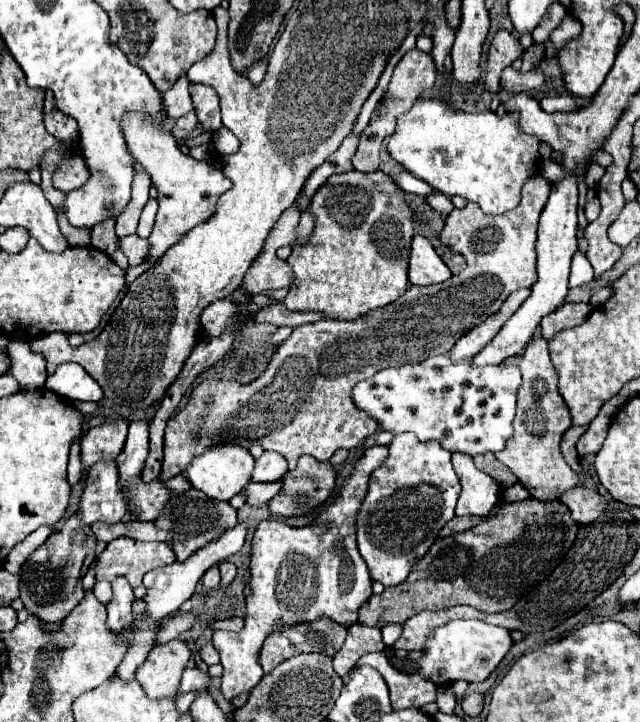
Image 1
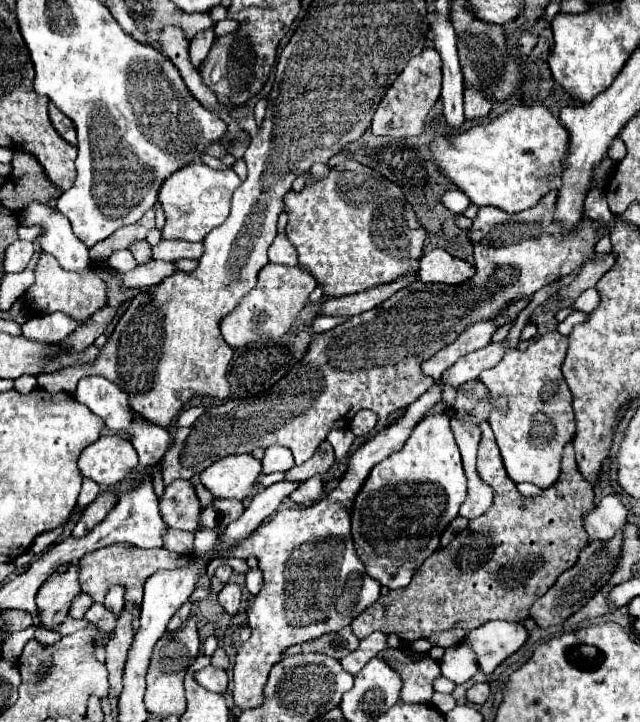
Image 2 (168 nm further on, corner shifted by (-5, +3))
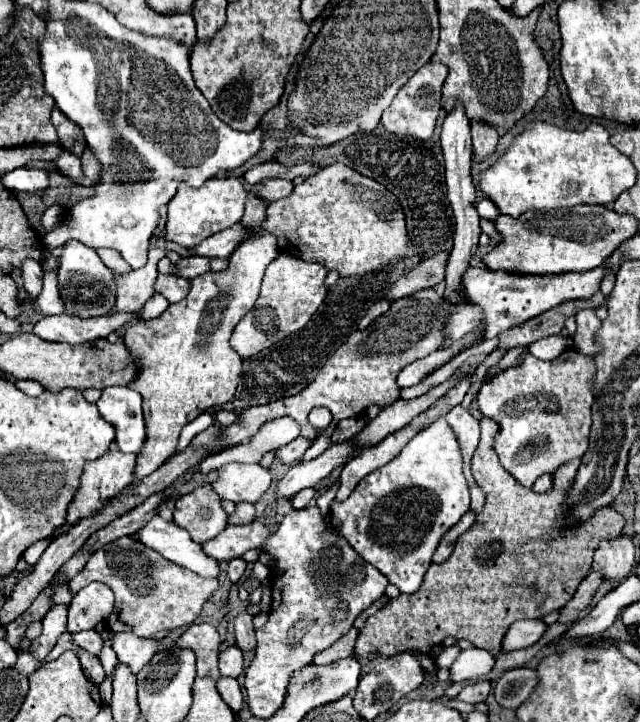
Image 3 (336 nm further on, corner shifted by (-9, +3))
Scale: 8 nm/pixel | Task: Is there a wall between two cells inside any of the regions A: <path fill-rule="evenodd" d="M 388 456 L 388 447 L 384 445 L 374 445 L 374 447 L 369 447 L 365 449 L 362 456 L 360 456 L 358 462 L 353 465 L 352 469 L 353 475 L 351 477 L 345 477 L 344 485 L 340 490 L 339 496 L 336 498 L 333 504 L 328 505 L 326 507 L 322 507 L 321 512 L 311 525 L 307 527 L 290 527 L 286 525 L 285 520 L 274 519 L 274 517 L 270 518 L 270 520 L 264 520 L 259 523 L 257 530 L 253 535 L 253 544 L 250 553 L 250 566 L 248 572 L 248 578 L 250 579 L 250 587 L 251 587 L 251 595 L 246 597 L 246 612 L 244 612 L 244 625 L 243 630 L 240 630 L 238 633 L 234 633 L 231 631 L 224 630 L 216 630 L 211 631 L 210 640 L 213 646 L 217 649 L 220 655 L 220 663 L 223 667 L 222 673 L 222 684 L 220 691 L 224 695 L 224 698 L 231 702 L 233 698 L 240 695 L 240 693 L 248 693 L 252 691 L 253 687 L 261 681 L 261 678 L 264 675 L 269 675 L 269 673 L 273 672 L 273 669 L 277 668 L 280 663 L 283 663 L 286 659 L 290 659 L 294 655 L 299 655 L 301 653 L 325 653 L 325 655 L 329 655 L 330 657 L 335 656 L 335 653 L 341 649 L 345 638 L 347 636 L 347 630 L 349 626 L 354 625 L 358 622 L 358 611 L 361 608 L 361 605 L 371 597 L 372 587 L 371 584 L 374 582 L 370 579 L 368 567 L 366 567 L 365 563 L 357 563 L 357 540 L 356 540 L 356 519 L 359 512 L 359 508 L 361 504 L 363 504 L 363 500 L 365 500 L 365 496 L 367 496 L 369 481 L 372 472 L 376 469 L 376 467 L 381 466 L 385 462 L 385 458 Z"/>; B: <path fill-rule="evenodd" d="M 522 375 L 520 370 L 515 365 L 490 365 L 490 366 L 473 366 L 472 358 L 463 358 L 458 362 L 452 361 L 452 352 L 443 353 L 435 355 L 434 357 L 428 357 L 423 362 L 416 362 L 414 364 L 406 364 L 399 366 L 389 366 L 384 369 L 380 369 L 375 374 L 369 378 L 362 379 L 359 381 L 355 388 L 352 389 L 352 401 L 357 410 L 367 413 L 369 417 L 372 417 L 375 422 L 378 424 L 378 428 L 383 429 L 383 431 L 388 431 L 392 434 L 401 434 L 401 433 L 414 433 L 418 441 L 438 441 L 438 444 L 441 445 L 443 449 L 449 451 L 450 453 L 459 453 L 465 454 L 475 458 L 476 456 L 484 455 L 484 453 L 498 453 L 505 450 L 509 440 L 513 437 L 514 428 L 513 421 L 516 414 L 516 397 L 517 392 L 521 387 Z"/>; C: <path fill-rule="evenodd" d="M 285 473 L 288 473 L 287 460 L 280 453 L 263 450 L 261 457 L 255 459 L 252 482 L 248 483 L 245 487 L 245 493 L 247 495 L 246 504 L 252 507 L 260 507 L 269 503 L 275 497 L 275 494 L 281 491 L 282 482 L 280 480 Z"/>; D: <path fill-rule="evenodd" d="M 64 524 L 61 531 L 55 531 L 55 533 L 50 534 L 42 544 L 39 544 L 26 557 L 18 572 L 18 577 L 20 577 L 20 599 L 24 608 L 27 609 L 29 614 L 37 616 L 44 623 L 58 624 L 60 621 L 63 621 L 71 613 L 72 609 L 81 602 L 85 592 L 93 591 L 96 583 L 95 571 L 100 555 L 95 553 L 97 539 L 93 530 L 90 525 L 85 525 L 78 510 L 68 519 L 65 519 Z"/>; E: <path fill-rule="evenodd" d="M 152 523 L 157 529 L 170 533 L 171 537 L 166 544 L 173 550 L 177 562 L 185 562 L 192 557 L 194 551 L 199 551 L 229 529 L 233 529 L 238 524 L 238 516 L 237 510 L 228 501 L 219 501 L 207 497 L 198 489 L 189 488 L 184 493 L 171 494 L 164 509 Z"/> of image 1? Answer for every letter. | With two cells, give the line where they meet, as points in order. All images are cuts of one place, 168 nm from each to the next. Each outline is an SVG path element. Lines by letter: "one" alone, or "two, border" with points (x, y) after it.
A: two, border (347, 628), (326, 615), (295, 624), (282, 623), (260, 646), (257, 662), (264, 674)
B: one
C: two, border (252, 481), (266, 482), (279, 481)
D: two, border (96, 555), (80, 579), (81, 586), (85, 591)
E: one

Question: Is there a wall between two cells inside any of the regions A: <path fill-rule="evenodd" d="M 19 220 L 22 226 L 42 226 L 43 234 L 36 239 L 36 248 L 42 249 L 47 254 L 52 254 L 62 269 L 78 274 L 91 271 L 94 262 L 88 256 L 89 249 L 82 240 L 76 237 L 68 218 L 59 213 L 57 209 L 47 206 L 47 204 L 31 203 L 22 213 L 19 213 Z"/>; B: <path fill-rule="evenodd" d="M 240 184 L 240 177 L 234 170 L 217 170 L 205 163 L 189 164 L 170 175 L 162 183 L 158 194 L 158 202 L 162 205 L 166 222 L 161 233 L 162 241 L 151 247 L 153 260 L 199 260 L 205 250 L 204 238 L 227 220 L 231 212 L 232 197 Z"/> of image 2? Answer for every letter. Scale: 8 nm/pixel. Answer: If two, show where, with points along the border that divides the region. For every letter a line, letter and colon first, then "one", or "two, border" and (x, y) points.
A: one
B: two, border (163, 239), (183, 239), (202, 241)

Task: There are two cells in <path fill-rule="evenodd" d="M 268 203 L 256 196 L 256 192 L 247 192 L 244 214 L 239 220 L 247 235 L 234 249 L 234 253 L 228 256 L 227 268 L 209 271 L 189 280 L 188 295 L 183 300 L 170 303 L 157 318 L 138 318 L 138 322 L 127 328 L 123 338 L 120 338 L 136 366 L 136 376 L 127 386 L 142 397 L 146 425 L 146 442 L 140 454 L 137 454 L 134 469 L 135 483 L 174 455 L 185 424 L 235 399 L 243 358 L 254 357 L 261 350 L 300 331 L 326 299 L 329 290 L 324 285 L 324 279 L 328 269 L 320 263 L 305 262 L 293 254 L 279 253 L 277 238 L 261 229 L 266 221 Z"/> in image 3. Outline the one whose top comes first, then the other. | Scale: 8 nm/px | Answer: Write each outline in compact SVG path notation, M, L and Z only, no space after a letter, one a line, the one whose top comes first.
M247 192L244 214L242 216L242 219L239 220L239 224L241 224L245 228L245 231L247 231L247 235L245 235L243 241L238 244L236 249L234 249L234 253L228 256L227 268L222 271L209 271L192 280L189 280L190 287L188 295L186 295L183 300L180 300L180 302L178 303L170 303L170 306L168 306L168 308L164 310L164 313L162 313L162 315L158 316L157 318L152 318L152 320L144 320L138 318L138 322L136 322L136 324L132 324L130 328L127 328L127 330L125 330L126 332L124 332L123 338L120 338L120 340L123 341L123 344L127 346L127 349L132 355L132 359L134 360L136 366L136 376L134 379L131 379L131 382L129 382L127 386L129 386L131 390L135 390L135 392L140 393L142 397L141 406L143 408L143 415L146 425L146 442L144 444L144 447L142 447L140 454L137 454L136 467L134 469L136 477L135 483L148 476L148 474L154 472L154 470L162 466L162 464L164 464L164 462L166 462L168 458L171 458L171 456L174 455L180 433L185 424L188 424L188 422L196 419L196 417L200 416L200 414L210 412L215 408L220 408L222 404L226 404L227 402L235 399L235 393L237 391L237 386L239 383L239 376L242 375L243 359L242 357L240 357L238 352L236 352L236 350L234 350L232 346L230 346L229 341L234 328L236 327L236 325L238 325L238 322L242 321L244 315L246 315L250 311L250 309L254 305L256 305L256 300L259 297L261 291L261 284L267 266L269 266L270 263L272 263L272 261L279 256L277 238L274 237L274 234L269 234L261 229L262 224L264 224L264 221L266 221L266 209L268 203L269 202L267 202L266 200L262 200L260 196L256 196L256 192Z
M279 253L267 266L261 284L261 291L250 311L234 328L230 346L240 357L254 357L261 350L304 328L326 299L329 292L325 284L328 269L320 263L309 263L293 254Z

